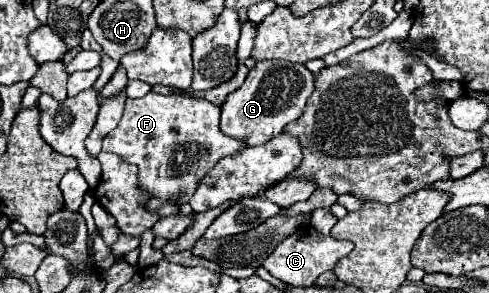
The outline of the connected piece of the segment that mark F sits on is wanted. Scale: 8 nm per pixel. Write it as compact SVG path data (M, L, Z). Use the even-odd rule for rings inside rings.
M148 93L140 99L126 99L124 115L118 123L116 129L112 129L104 141L102 149L114 155L120 155L128 163L136 163L138 169L138 185L142 191L146 191L150 197L160 197L164 203L174 203L174 205L184 205L190 201L192 193L198 189L202 179L208 175L208 171L228 155L236 155L248 145L240 139L228 137L220 131L220 107L206 101L206 99L196 99L184 93L172 93L172 95L158 95L158 93Z

